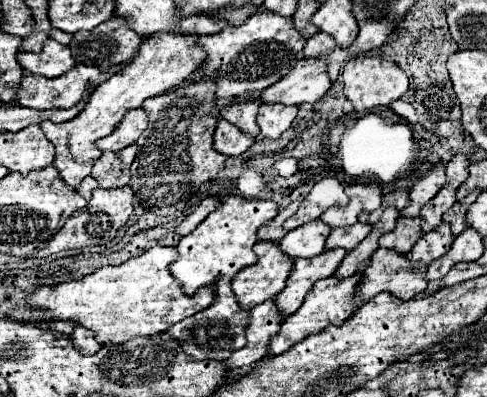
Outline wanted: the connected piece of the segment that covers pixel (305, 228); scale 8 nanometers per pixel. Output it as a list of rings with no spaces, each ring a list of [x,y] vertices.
[[[319,219],[317,221],[311,221],[307,225],[301,225],[293,231],[289,231],[281,241],[279,241],[279,247],[285,255],[297,259],[297,257],[315,257],[319,253],[325,251],[325,239],[329,237],[331,229],[321,223]]]

